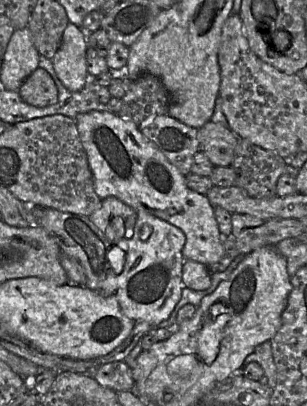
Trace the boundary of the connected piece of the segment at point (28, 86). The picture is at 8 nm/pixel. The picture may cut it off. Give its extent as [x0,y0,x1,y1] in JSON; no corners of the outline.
[18,67,58,108]

